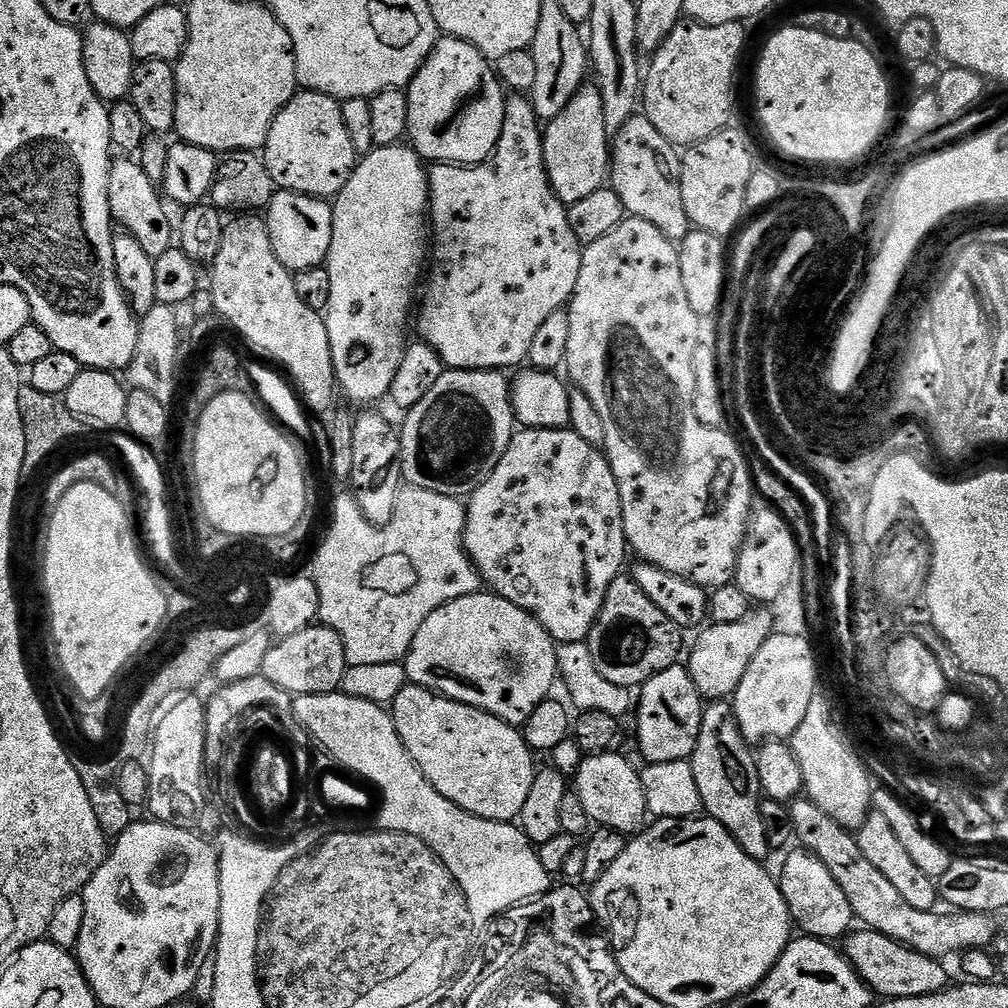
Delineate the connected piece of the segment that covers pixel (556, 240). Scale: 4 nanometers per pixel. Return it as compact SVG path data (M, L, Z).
M512 94L504 101L504 125L502 134L495 152L482 164L461 166L458 164L433 163L428 168L428 207L430 209L430 267L426 272L426 283L422 288L424 301L419 301L418 316L420 312L420 336L423 343L431 346L440 356L440 361L449 369L462 370L497 370L515 369L523 365L528 359L530 342L534 342L534 334L538 334L542 322L550 318L550 314L561 311L572 299L574 286L578 286L578 270L582 266L580 253L582 245L578 238L574 238L574 230L570 230L570 218L567 207L554 194L546 174L544 161L544 133L542 121L537 116L531 99L524 94Z

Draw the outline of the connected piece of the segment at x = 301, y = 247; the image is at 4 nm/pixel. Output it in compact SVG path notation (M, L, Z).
M280 190L266 205L266 211L274 254L278 254L278 262L282 262L289 272L295 274L318 268L327 261L330 238L334 234L332 204L327 199Z

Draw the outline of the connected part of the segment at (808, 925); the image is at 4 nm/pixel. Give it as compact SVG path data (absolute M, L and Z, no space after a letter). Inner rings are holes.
M803 846L797 849L797 852L787 853L789 856L785 858L780 872L778 871L782 898L786 898L793 925L805 936L836 942L840 935L843 937L853 927L851 924L854 924L854 917L850 901L846 899L846 894L842 894L842 886L834 882L834 874L826 870L826 862L822 862L822 858L818 858Z

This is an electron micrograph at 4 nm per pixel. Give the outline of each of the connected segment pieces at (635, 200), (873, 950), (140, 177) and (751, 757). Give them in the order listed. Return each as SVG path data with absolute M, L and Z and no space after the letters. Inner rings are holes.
M643 114L632 116L610 144L610 187L622 198L625 213L633 220L658 226L674 242L686 239L690 231L686 206L682 206L680 157L677 145L662 138L654 122Z
M853 931L847 937L848 945L843 945L842 951L877 997L901 1000L911 996L938 994L949 987L948 972L940 965L943 963L937 957L915 952L881 932L859 931Z
M113 159L110 170L108 201L112 219L123 231L138 238L138 243L142 250L146 250L146 254L153 258L166 254L166 250L174 246L174 220L172 224L167 210L164 209L165 201L153 180L146 178L146 170L142 170L142 166L135 159L124 159L128 160Z
M712 702L705 707L690 763L694 770L694 782L698 785L701 809L711 819L722 822L722 826L726 826L726 830L735 838L738 846L750 854L750 858L767 861L770 849L760 813L762 793L756 757L738 726L736 710L731 703Z

